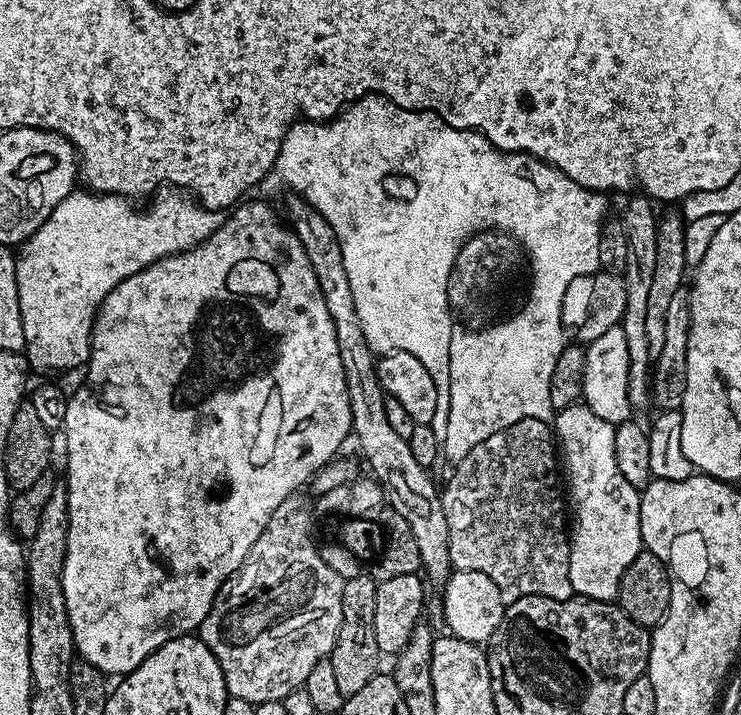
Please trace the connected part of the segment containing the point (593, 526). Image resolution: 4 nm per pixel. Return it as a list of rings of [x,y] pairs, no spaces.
[[[585,398],[574,402],[573,404],[565,404],[559,409],[554,421],[554,432],[558,437],[558,452],[562,457],[562,472],[568,475],[568,484],[572,487],[572,504],[576,507],[576,533],[570,536],[570,574],[574,578],[574,586],[577,593],[581,596],[589,596],[590,598],[598,598],[599,600],[619,601],[624,594],[624,582],[630,570],[634,566],[634,562],[638,562],[638,558],[644,555],[646,551],[646,541],[644,539],[644,497],[640,491],[634,488],[630,479],[626,478],[626,473],[622,468],[620,461],[620,442],[622,440],[623,429],[621,421],[612,420],[606,414],[602,414],[600,407],[593,403],[590,398]]]

